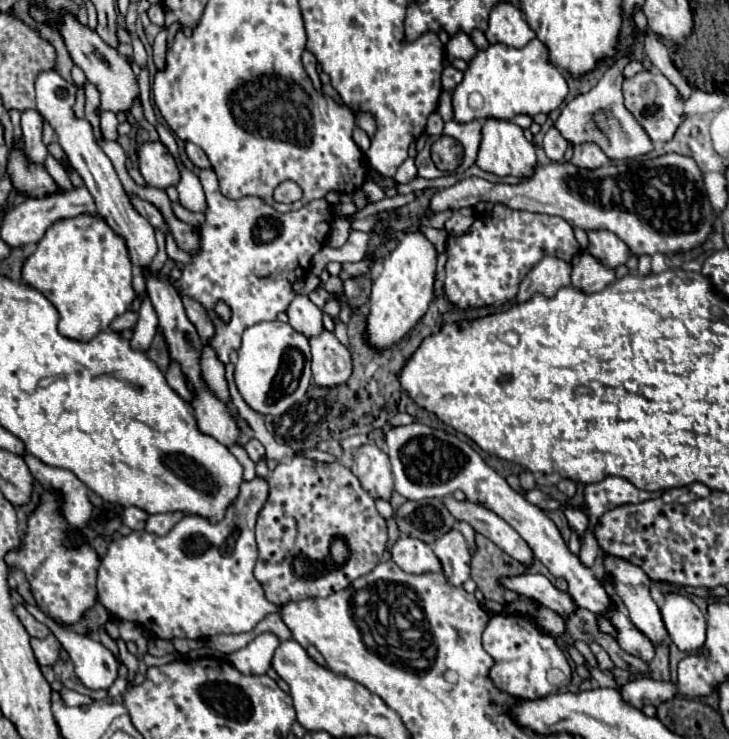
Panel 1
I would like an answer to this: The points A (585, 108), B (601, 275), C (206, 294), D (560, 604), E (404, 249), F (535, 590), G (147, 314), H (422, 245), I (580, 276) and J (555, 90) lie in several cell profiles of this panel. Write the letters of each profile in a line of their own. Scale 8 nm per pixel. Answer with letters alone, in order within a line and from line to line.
A
B I
C
D F
E H
G
J

